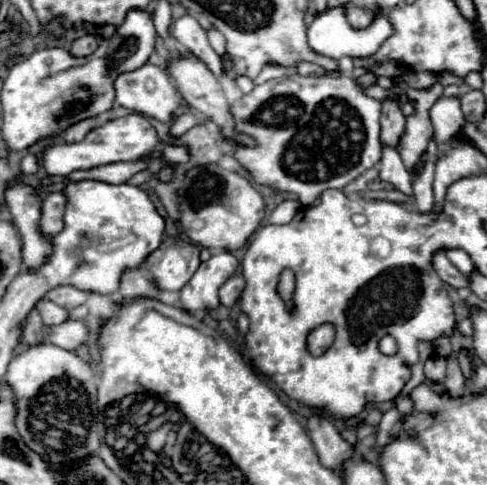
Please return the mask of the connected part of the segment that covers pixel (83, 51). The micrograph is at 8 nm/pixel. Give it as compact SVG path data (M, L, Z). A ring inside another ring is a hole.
M82 35L72 41L68 53L74 57L86 57L86 55L92 55L92 51L96 51L96 47L98 47L98 39L94 35Z

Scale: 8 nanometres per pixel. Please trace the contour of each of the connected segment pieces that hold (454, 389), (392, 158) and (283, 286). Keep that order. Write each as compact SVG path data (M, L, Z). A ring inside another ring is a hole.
M448 357L448 373L446 373L446 379L444 379L444 385L448 387L450 391L450 397L458 399L458 397L464 397L466 395L466 383L470 379L464 377L460 365L458 365L458 359L456 357Z
M384 147L382 149L382 159L380 159L382 167L380 167L380 177L392 185L396 185L396 189L400 189L406 195L412 195L412 177L408 173L408 169L404 167L400 155L396 149L392 147Z
M284 270L279 279L278 293L286 303L288 309L292 309L292 295L294 295L296 279L294 279L294 273L291 270Z

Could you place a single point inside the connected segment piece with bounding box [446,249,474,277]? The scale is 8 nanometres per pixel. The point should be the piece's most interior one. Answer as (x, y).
(463, 262)

